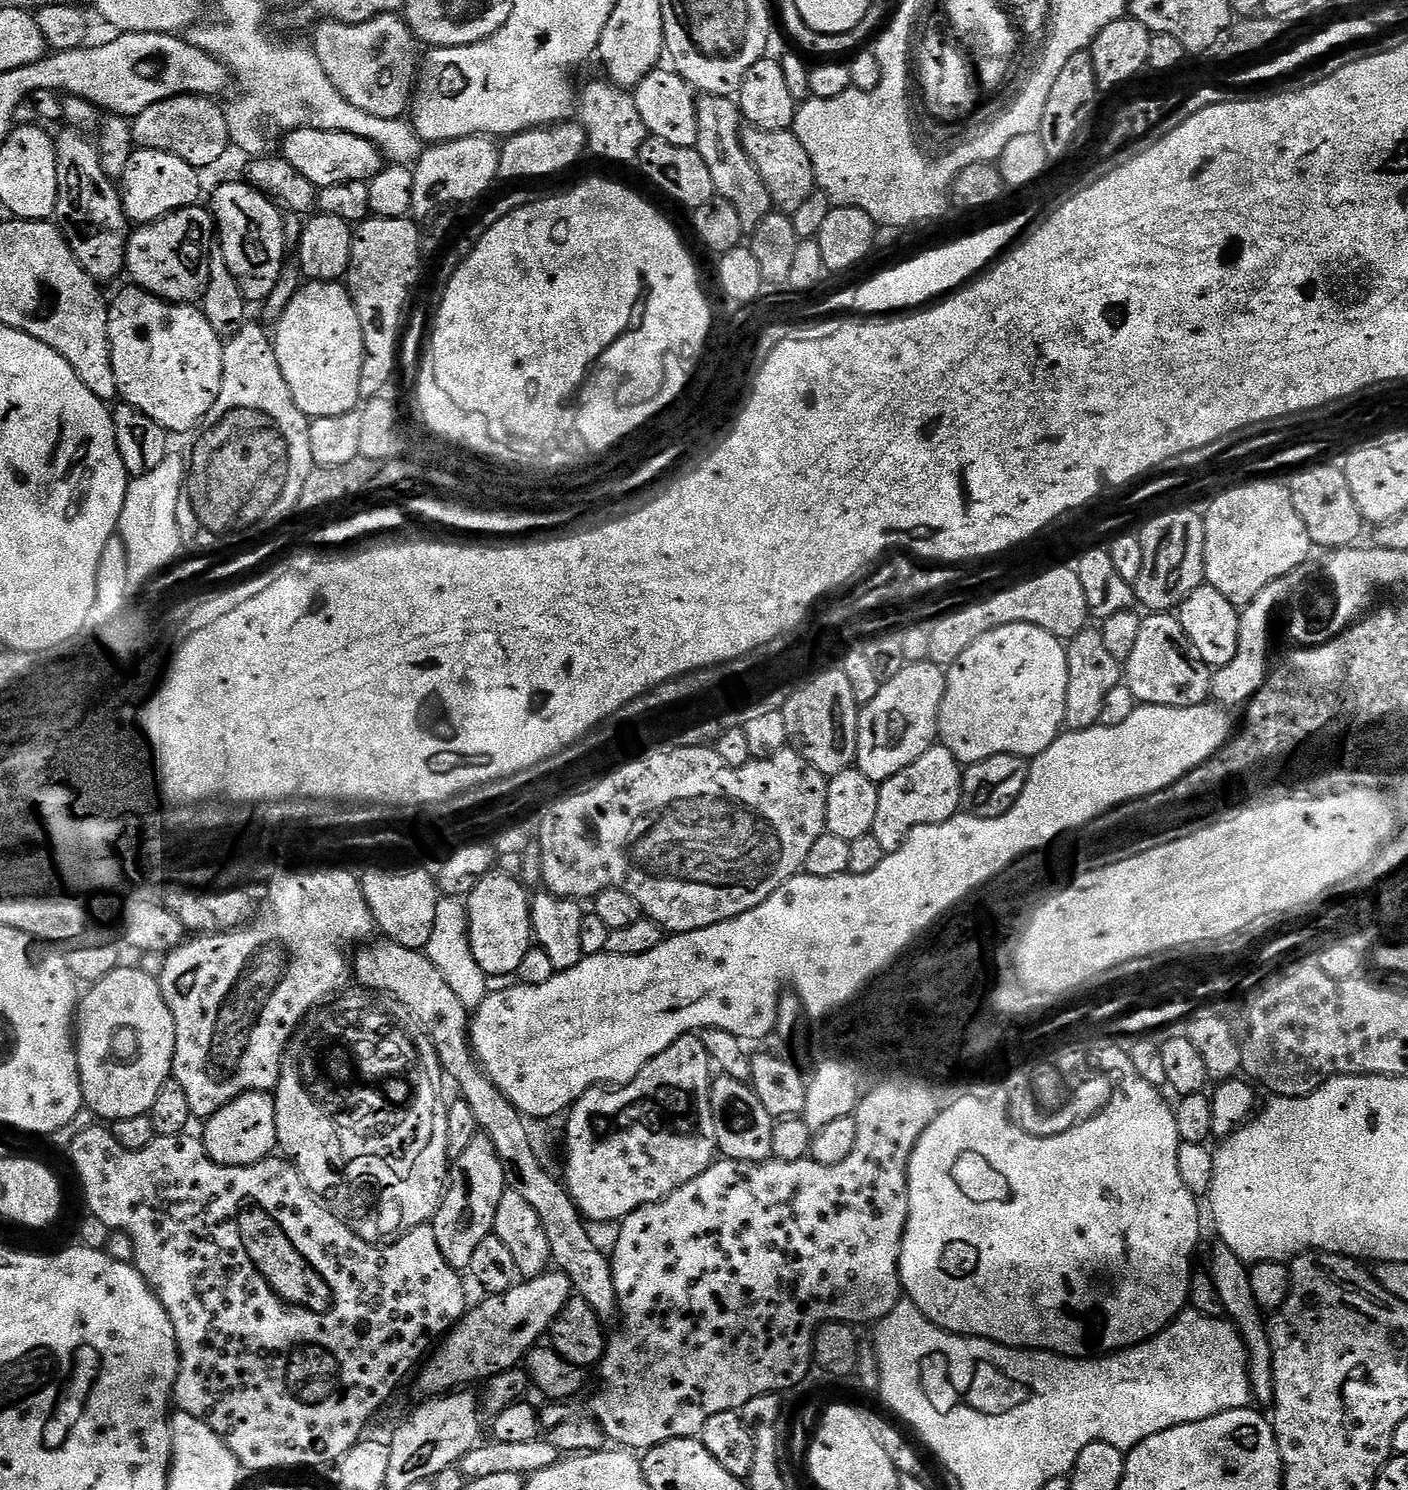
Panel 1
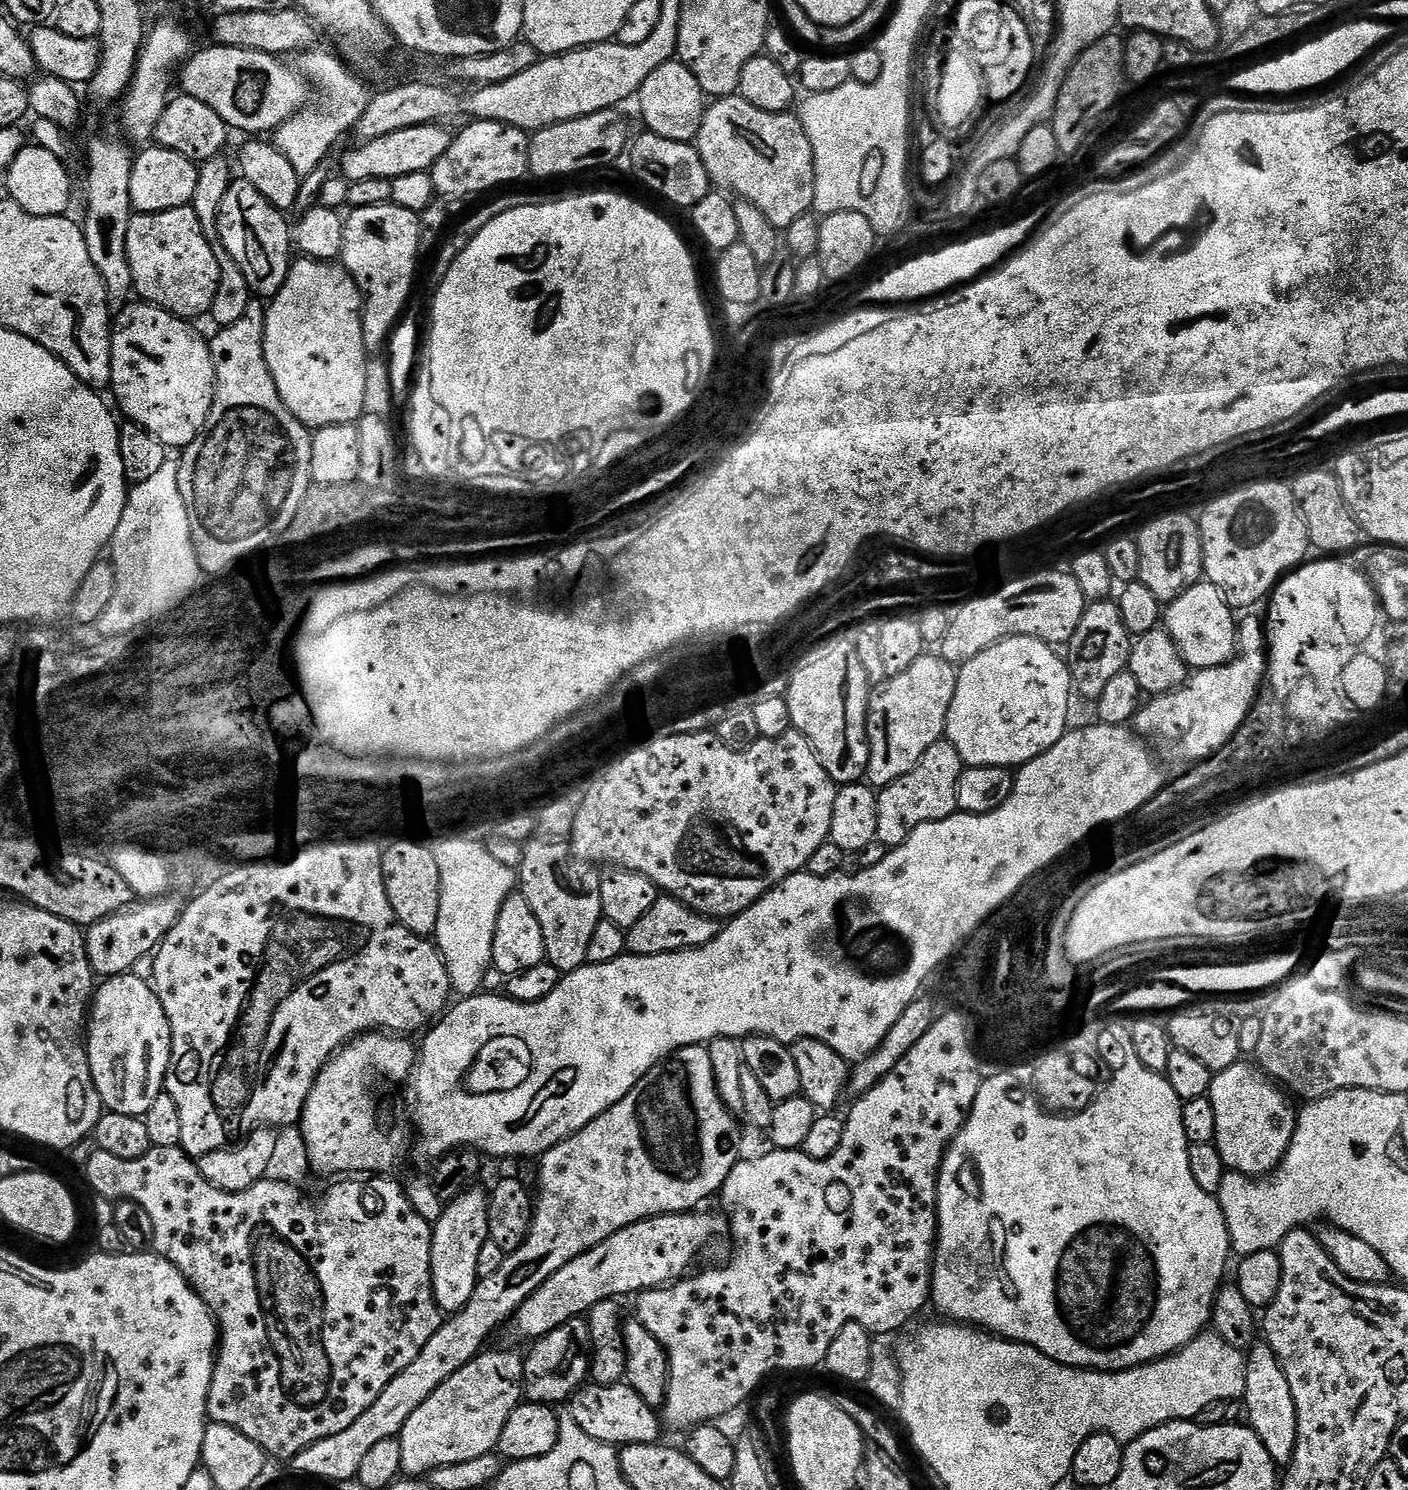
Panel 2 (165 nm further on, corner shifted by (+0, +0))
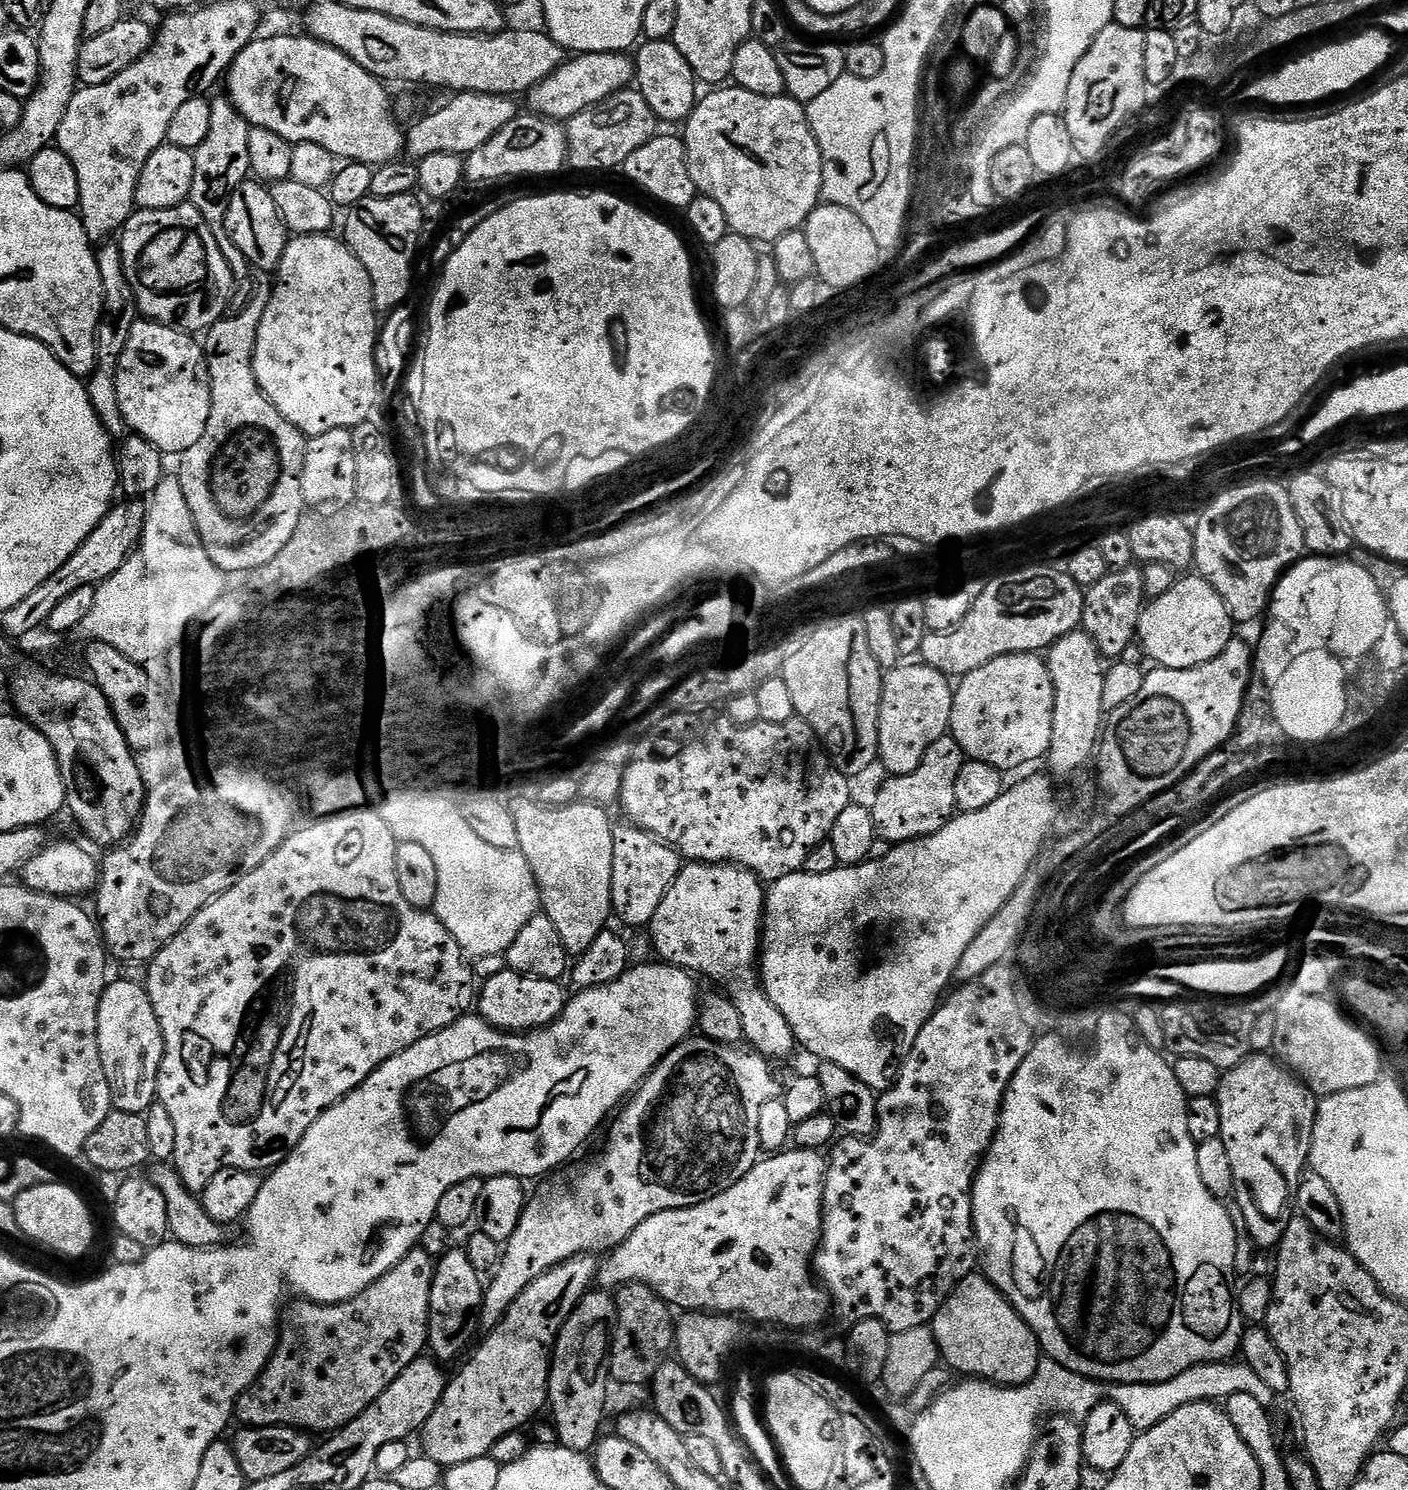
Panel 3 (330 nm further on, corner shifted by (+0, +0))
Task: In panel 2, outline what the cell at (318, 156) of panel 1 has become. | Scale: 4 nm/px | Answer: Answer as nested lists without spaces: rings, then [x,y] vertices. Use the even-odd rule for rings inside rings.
[[[443,123],[410,126],[406,130],[394,130],[394,134],[386,134],[382,138],[374,138],[357,143],[340,160],[339,171],[345,180],[365,180],[366,178],[382,178],[393,180],[402,174],[418,174],[427,172],[442,158],[452,141],[453,133],[447,132]]]

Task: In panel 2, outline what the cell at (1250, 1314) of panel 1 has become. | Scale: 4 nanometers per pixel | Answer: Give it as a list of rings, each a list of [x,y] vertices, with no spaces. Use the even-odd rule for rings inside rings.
[[[1257,1342],[1248,1349],[1244,1362],[1246,1366],[1246,1390],[1242,1401],[1242,1412],[1248,1427],[1262,1438],[1266,1454],[1278,1466],[1286,1466],[1294,1458],[1298,1442],[1298,1410],[1294,1406],[1294,1394],[1286,1374],[1267,1342]]]

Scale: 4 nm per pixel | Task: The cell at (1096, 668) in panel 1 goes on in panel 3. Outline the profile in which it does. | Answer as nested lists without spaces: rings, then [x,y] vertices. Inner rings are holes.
[[[1136,566],[1118,573],[1108,572],[1102,582],[1094,582],[1094,586],[1087,588],[1084,594],[1082,631],[1092,639],[1094,646],[1098,646],[1105,661],[1119,660],[1126,646],[1130,646],[1137,639],[1145,603],[1142,571]]]

